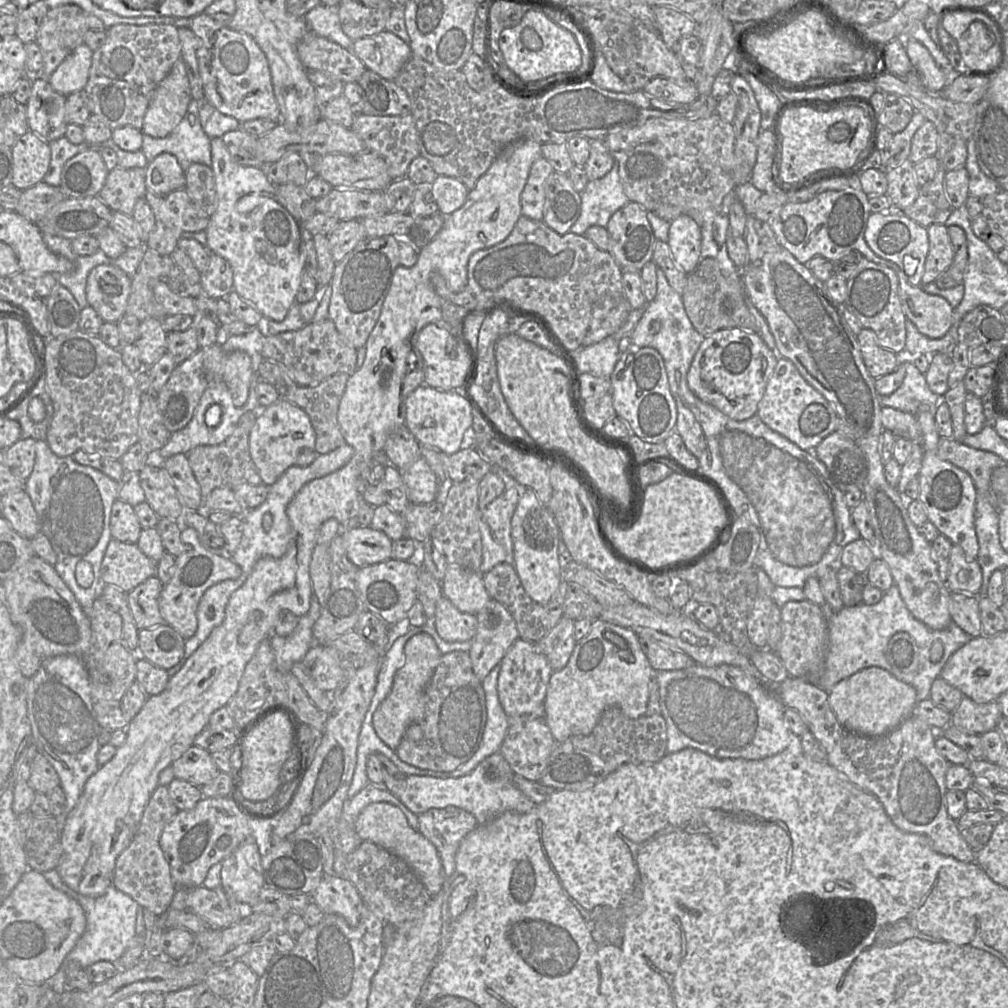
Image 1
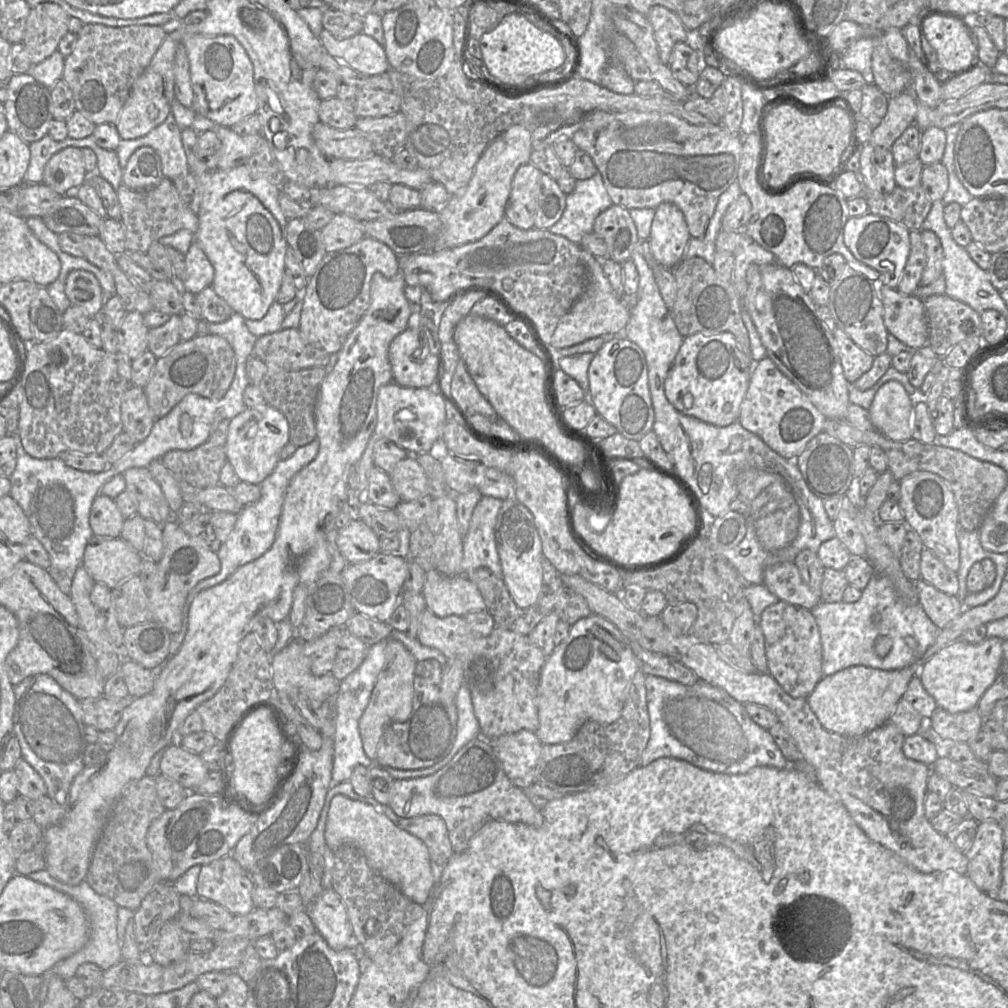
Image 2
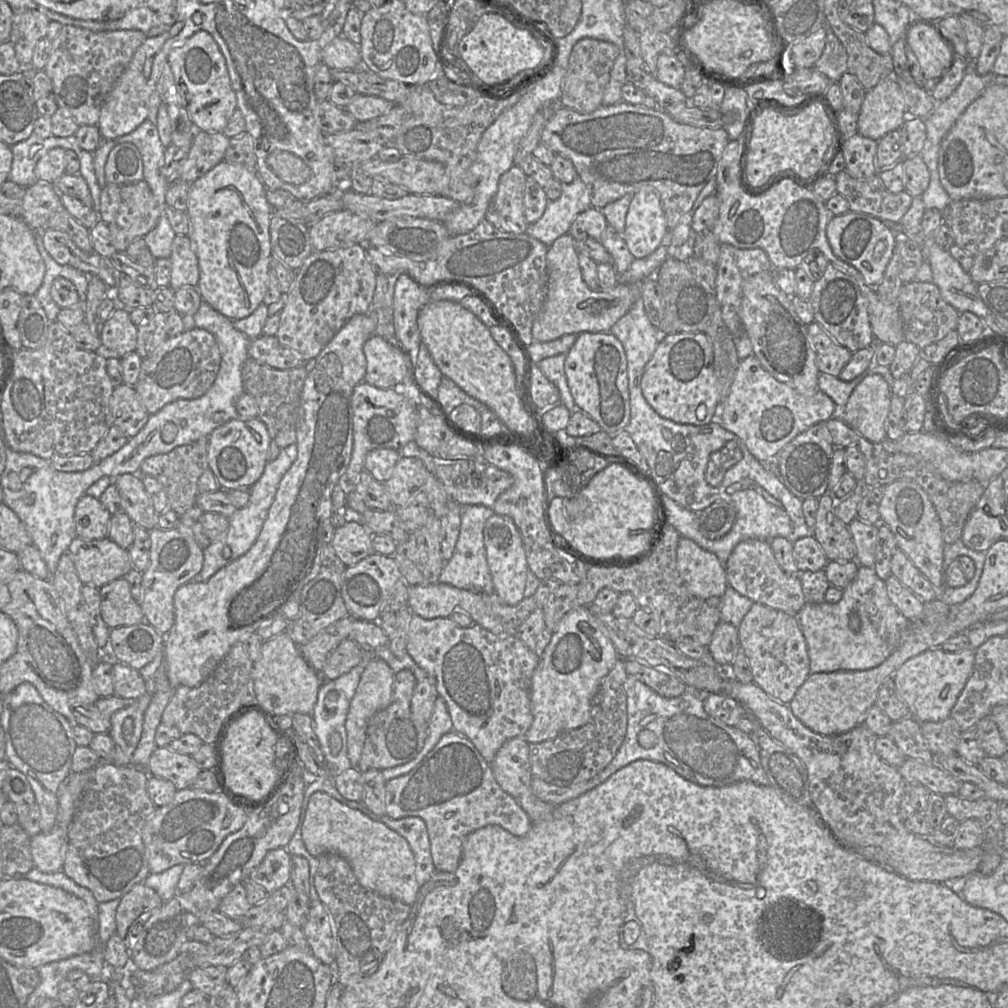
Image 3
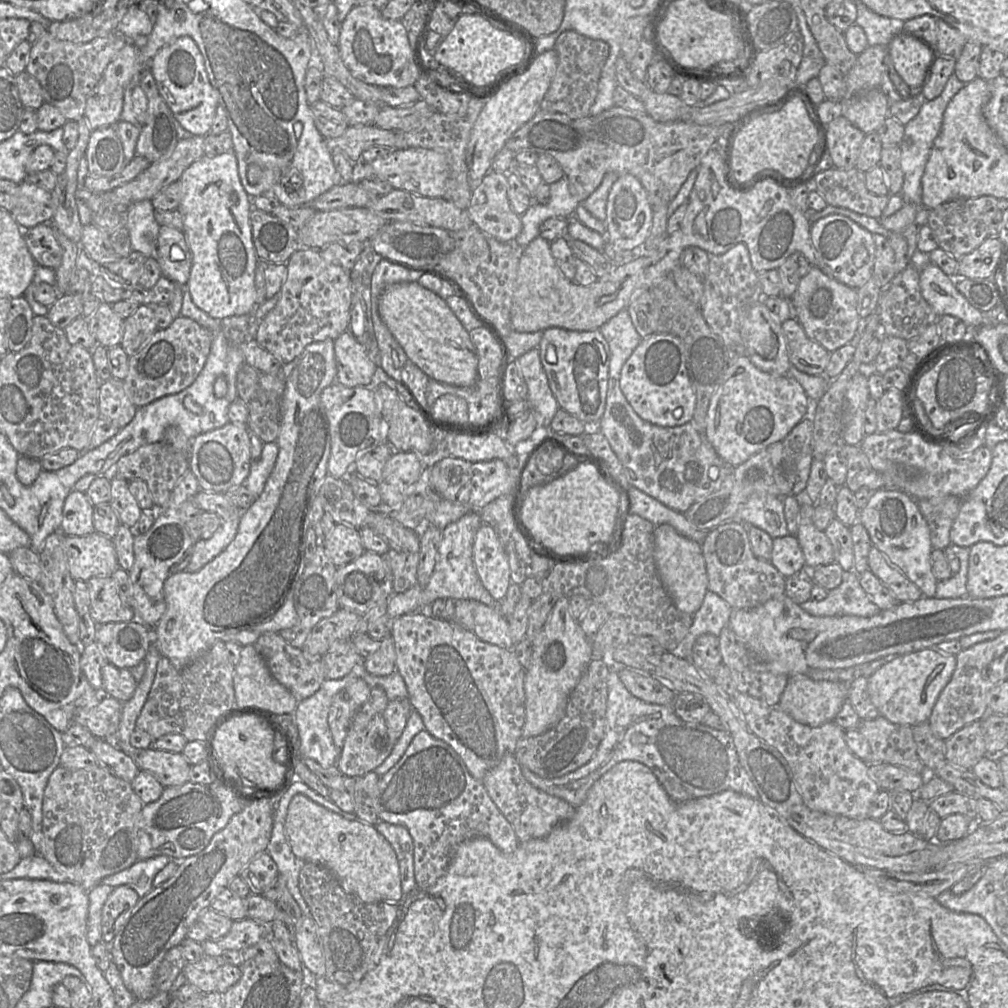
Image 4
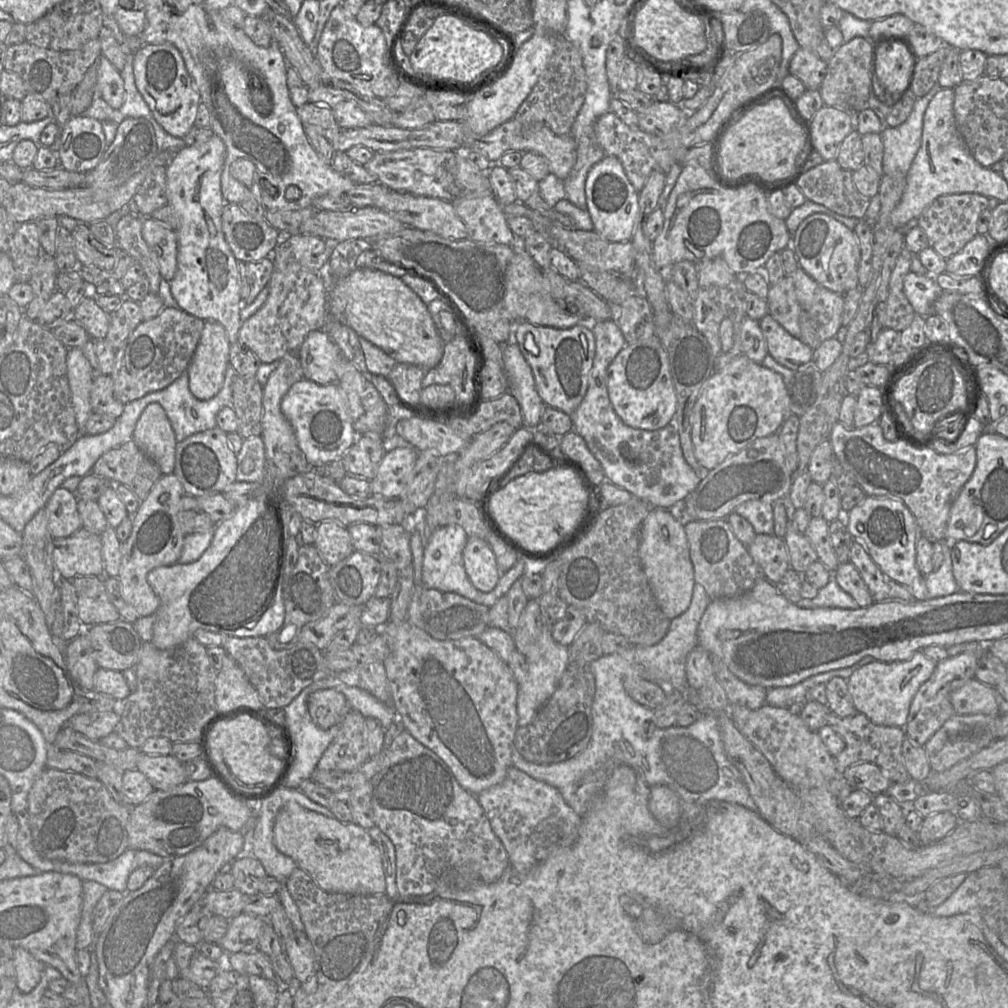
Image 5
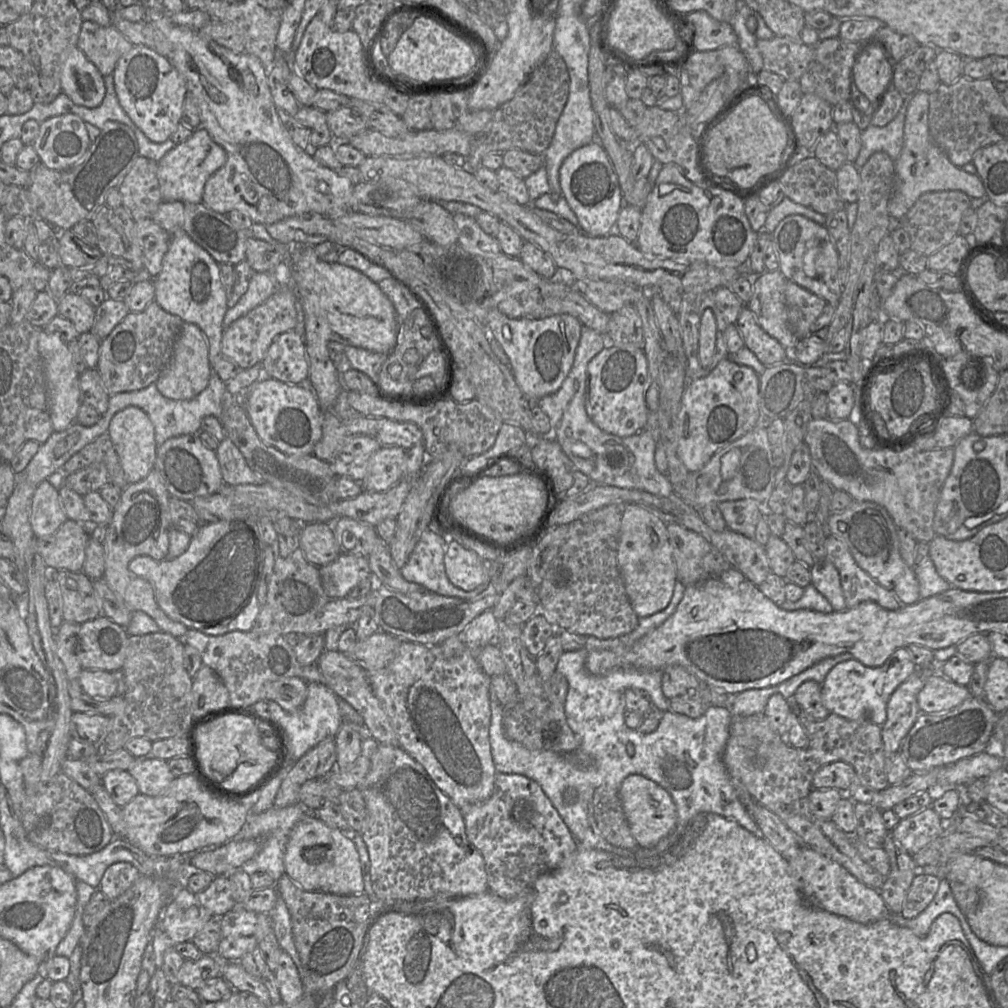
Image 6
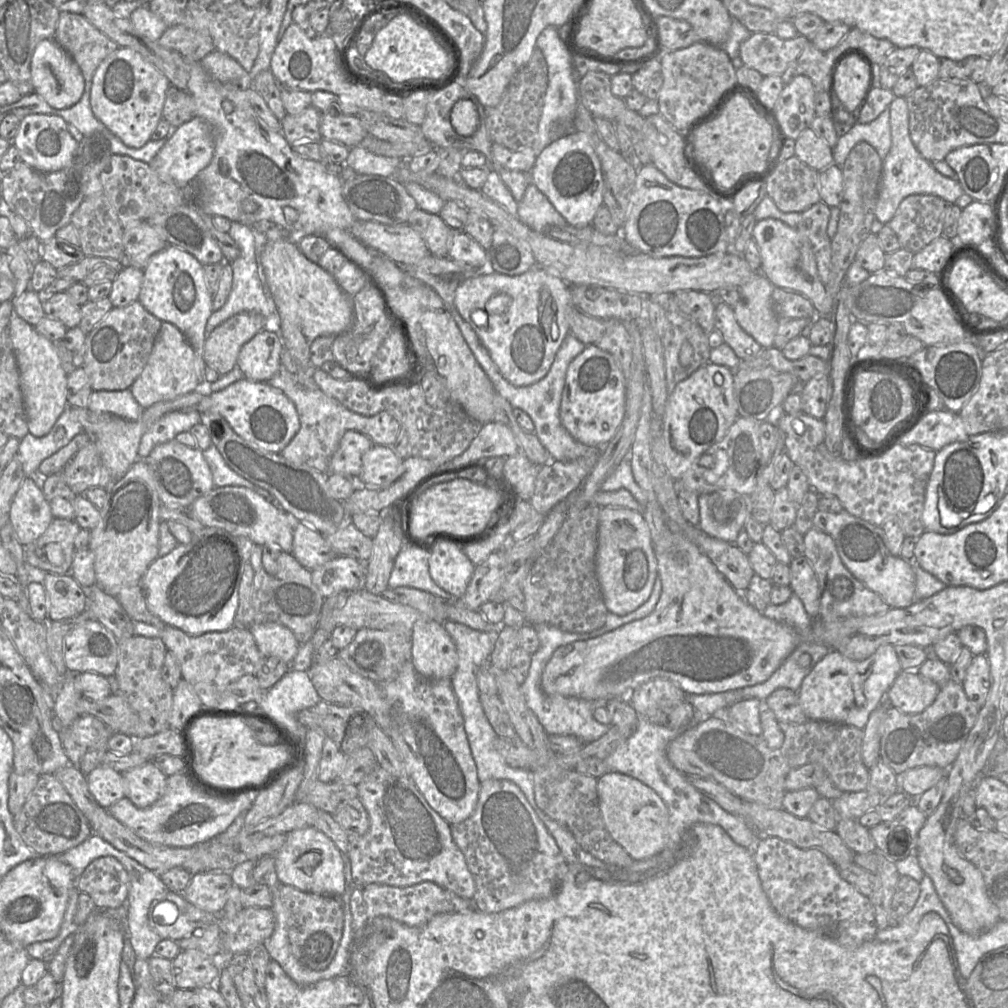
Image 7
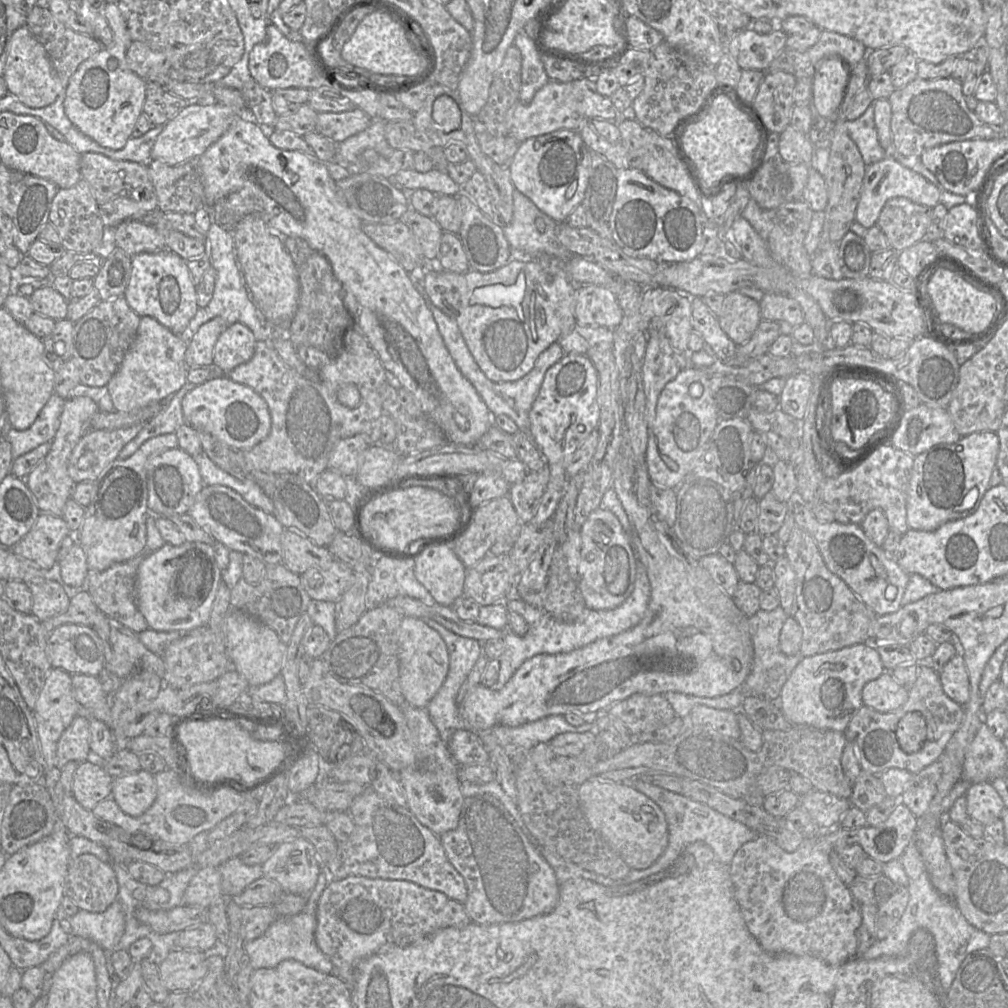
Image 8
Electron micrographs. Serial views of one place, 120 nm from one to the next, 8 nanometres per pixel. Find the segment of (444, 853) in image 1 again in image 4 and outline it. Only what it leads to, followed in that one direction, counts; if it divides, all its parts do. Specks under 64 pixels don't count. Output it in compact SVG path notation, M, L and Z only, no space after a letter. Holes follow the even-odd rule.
M378 820L374 826L393 847L399 863L402 890L404 894L410 893L416 888L416 882L414 876L414 845L408 829L381 820Z

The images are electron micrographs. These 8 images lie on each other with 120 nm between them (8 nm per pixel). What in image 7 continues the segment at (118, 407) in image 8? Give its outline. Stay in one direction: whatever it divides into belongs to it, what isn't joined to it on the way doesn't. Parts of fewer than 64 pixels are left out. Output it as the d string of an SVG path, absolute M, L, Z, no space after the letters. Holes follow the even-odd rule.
M162 322L148 361L129 390L144 409L163 401L171 401L200 389L201 378L195 351L183 333L173 324Z

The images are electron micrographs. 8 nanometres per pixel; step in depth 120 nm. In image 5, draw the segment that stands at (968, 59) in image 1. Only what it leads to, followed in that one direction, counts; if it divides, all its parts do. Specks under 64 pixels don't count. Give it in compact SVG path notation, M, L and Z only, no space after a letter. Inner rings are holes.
M882 39L875 42L873 74L890 93L904 93L909 89L917 58L907 41Z

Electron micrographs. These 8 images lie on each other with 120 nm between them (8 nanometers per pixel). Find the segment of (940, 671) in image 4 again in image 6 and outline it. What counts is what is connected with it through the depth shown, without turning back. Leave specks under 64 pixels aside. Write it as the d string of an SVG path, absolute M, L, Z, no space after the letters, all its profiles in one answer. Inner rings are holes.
M906 648L897 649L878 667L865 666L855 659L848 659L836 664L824 678L821 683L821 700L831 714L882 725L887 718L887 702L891 694L917 670Z

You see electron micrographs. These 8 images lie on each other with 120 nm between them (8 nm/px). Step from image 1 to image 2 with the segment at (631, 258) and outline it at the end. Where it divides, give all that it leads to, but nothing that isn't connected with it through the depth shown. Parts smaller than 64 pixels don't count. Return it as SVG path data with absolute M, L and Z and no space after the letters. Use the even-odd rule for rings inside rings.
M612 205L595 219L592 232L604 239L609 257L618 263L629 260L638 250L642 240L629 209Z

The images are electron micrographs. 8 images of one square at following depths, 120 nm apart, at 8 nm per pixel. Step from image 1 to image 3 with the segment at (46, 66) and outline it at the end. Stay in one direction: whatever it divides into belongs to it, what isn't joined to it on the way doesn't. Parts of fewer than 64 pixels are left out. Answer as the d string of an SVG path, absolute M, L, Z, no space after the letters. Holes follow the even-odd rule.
M27 10L22 13L15 13L9 42L11 42L15 48L16 56L22 64L22 69L25 66L30 66L34 47L39 40L46 37L50 22L51 20L38 10Z

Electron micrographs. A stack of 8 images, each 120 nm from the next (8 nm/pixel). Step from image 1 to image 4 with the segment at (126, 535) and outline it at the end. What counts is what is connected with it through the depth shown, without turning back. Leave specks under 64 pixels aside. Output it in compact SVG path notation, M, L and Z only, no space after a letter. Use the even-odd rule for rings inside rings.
M72 490L65 499L61 531L67 536L86 536L95 532L94 505L85 493Z

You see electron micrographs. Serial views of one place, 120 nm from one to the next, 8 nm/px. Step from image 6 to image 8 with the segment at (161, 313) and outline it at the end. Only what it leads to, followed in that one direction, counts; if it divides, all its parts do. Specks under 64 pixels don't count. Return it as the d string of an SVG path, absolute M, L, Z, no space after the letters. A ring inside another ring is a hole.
M120 297L100 302L73 324L70 361L73 361L79 370L80 384L104 387L109 383L136 339L140 320L141 317Z

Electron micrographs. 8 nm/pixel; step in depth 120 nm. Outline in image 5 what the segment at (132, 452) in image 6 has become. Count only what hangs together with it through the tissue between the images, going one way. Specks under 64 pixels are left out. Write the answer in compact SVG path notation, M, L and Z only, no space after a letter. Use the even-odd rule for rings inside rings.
M152 403L144 409L135 426L132 441L159 466L163 475L173 473L178 442L161 405Z

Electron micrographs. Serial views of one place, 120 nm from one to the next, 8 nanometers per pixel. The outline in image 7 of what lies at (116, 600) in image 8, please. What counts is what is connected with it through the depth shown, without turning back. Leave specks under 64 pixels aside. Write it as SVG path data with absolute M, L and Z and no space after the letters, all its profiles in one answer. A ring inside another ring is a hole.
M140 585L125 586L115 598L132 621L141 621L158 628L167 626L148 610Z

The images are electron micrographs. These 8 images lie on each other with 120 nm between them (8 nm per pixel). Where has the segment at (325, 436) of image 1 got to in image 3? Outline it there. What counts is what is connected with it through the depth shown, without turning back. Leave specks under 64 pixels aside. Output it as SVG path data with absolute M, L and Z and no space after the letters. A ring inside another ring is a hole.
M248 358L243 365L242 380L244 392L249 393L256 400L258 405L257 417L266 425L271 439L281 448L296 443L302 390L309 370L310 363L304 365L304 367L294 369L276 369L260 363L253 358Z

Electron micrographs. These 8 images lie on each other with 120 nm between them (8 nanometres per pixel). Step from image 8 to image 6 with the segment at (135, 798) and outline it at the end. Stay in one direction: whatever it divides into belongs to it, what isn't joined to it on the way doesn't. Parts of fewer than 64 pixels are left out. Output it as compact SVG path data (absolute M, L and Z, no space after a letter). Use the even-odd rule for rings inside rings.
M153 757L137 759L128 772L135 779L139 793L152 797L162 794L175 779L167 761Z

